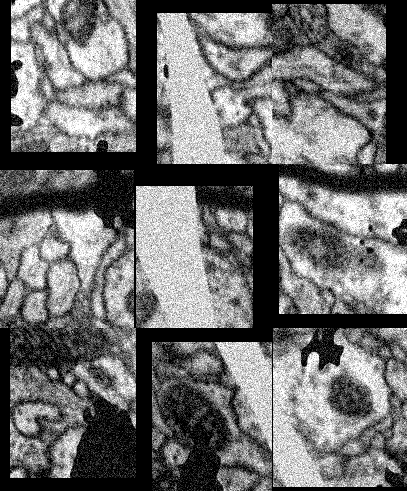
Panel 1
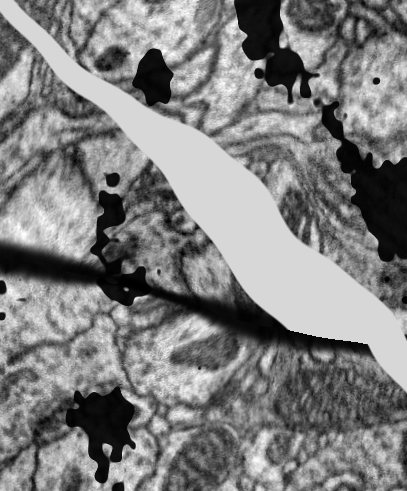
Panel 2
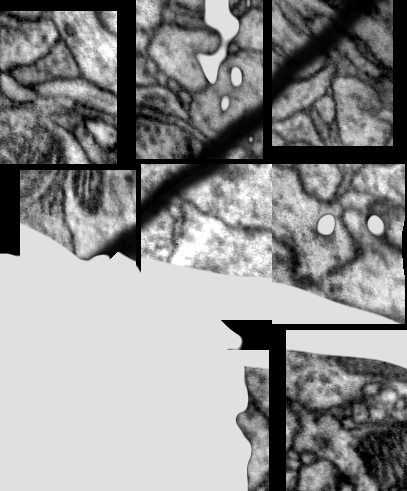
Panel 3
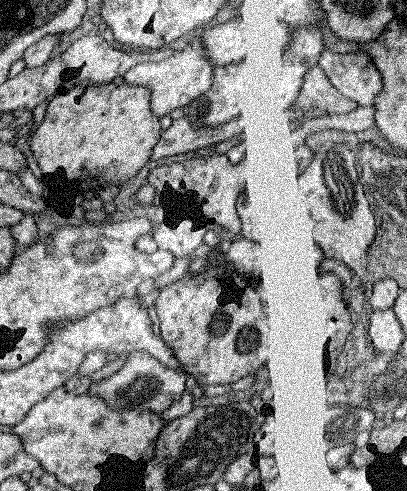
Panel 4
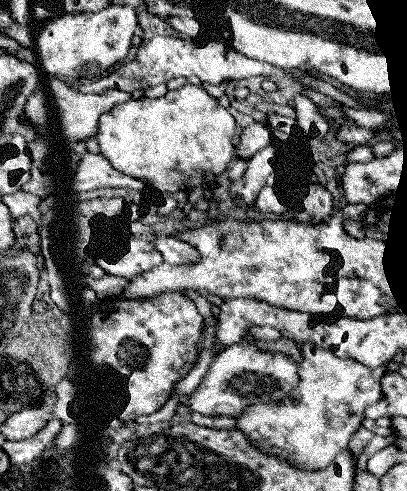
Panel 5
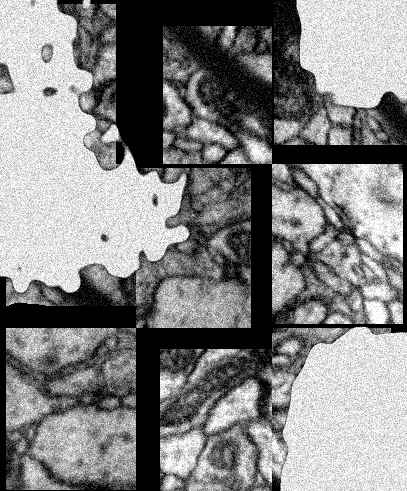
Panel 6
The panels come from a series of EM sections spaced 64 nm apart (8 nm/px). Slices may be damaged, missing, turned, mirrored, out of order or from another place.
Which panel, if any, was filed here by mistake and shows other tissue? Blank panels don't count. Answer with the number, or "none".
none

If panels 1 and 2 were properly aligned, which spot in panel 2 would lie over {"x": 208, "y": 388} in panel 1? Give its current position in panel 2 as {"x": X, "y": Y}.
{"x": 184, "y": 434}

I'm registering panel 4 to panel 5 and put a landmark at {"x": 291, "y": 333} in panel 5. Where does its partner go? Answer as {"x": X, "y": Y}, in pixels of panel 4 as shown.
{"x": 76, "y": 360}

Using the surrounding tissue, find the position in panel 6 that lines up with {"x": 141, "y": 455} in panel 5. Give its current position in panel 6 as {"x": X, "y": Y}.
{"x": 211, "y": 83}

